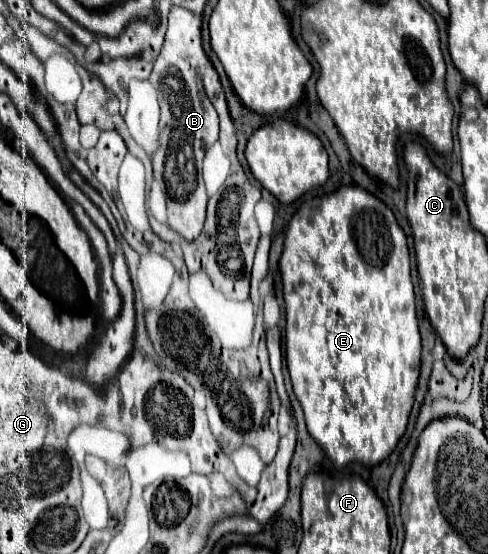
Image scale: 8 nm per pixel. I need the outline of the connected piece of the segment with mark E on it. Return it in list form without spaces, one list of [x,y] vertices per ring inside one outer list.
[[[355,185],[341,187],[321,197],[315,205],[303,205],[303,209],[299,209],[293,215],[287,227],[285,249],[279,261],[279,269],[283,277],[283,297],[285,297],[285,307],[287,307],[287,315],[285,315],[287,317],[287,329],[285,329],[287,357],[285,359],[287,359],[287,369],[291,373],[293,391],[303,407],[305,423],[311,437],[317,441],[317,445],[327,453],[327,457],[335,463],[337,468],[353,461],[369,465],[369,467],[379,465],[383,459],[389,457],[389,453],[395,449],[397,441],[405,433],[411,405],[415,399],[419,365],[421,365],[421,337],[419,337],[419,327],[417,327],[417,317],[415,317],[415,293],[413,293],[413,281],[411,281],[409,247],[407,247],[407,237],[403,229],[397,225],[391,209],[385,203],[381,203],[377,197],[373,197],[369,191]]]

